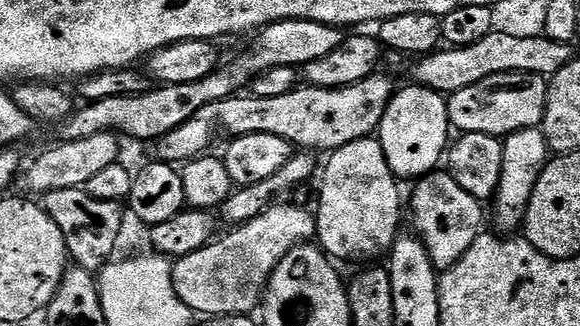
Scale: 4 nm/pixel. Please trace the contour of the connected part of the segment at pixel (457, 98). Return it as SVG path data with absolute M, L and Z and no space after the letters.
M521 72L498 74L474 86L466 86L466 90L451 93L447 97L448 122L453 129L460 128L456 130L461 133L477 132L507 138L513 132L543 125L547 97L548 80L543 76Z

